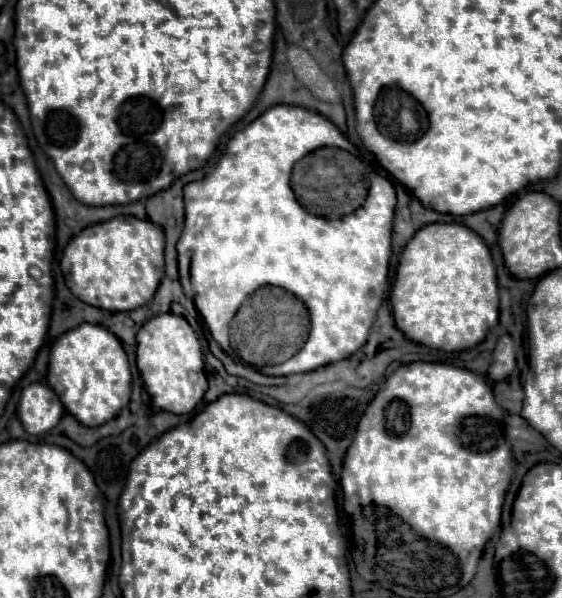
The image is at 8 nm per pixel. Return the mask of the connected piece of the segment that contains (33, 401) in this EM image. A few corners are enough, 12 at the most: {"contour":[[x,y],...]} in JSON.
{"contour":[[44,383],[22,391],[18,417],[30,435],[46,433],[64,415]]}

